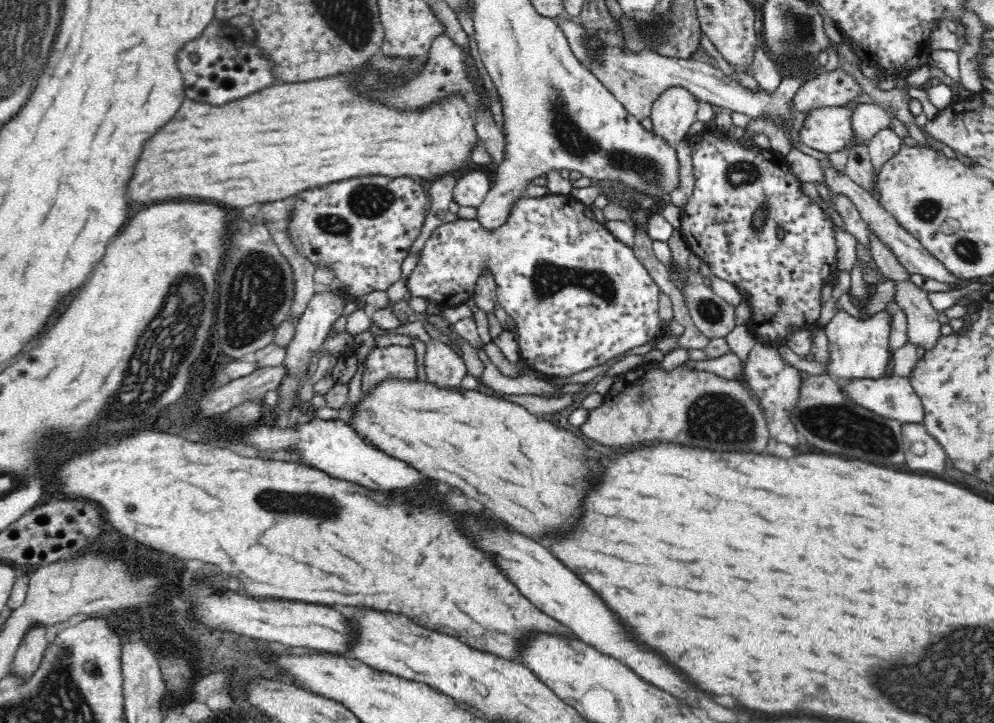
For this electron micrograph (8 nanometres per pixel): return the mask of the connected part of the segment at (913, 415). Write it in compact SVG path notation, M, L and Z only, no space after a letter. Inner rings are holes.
M891 372L882 374L880 378L842 378L838 380L838 385L848 397L848 401L855 402L865 409L876 412L879 416L894 419L902 423L922 423L924 419L924 409L920 397L916 394L914 387L908 377L900 377Z

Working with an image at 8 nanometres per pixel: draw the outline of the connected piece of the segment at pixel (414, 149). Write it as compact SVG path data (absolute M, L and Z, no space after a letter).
M342 74L340 78L314 82L280 82L224 106L198 104L186 98L176 118L144 144L126 196L136 202L188 196L244 208L254 202L282 200L314 186L366 174L412 176L433 182L442 174L459 174L462 168L468 168L470 149L478 139L473 112L462 97L444 99L421 111L394 110L382 106L372 95L356 90L348 80Z

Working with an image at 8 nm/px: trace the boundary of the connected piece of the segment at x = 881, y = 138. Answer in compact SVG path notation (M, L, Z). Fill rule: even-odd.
M892 127L883 128L880 132L877 132L869 141L866 142L866 145L869 150L869 155L872 161L872 169L874 169L874 178L872 178L872 188L868 190L868 193L878 199L878 203L881 204L879 200L879 188L877 187L877 174L880 172L880 169L886 164L893 156L898 154L900 148L902 148L902 138L900 135L897 135Z

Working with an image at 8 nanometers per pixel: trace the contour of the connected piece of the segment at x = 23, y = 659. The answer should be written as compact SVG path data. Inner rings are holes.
M32 627L16 651L9 674L24 681L31 677L39 669L47 646L46 628Z

